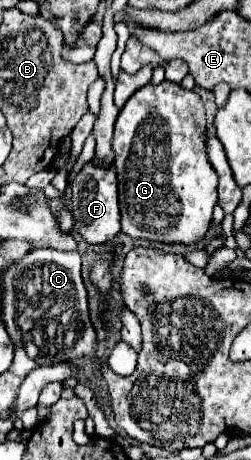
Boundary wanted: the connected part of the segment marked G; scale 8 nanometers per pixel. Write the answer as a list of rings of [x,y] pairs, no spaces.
[[[163,81],[159,85],[145,85],[145,89],[139,89],[133,93],[133,97],[125,103],[125,107],[119,111],[117,123],[115,123],[115,135],[113,135],[113,151],[115,151],[115,173],[117,173],[117,187],[119,187],[119,207],[121,207],[121,231],[133,239],[147,239],[147,241],[159,241],[167,245],[193,245],[201,241],[211,225],[213,207],[217,205],[217,173],[213,173],[213,167],[207,159],[205,149],[205,109],[203,101],[195,91],[185,91],[181,85],[173,85],[171,81]]]

